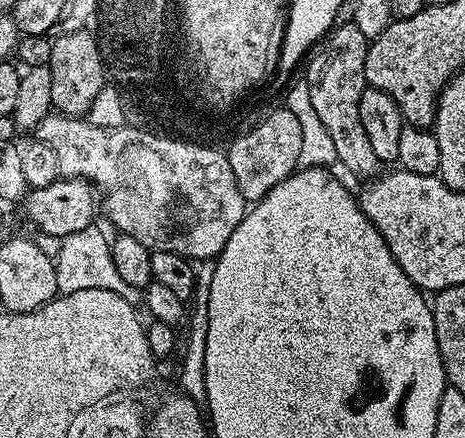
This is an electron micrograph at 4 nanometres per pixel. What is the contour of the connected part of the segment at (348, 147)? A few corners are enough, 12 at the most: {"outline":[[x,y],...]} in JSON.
{"outline":[[351,22],[323,41],[304,79],[339,165],[382,166],[358,113],[370,42]]}

